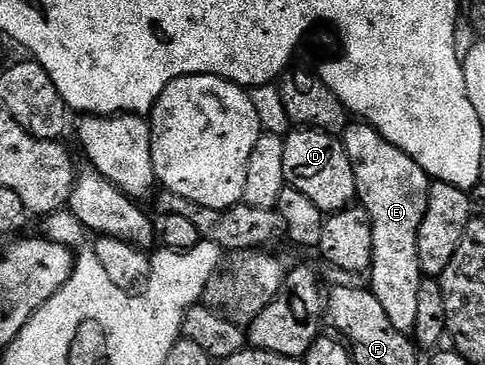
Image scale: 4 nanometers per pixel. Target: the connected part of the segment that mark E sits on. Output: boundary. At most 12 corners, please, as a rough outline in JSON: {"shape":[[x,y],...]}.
{"shape":[[370,124],[343,143],[373,227],[371,290],[415,326],[431,178]]}

